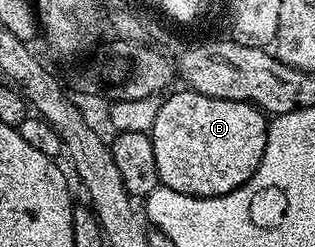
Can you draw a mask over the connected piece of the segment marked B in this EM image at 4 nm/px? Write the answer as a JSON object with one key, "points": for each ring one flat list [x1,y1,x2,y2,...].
{"points":[[180,89,180,93,168,92,158,102,156,121,150,129,159,180,190,197,231,193,252,177,265,155,268,118,250,101,213,99,193,89]]}

